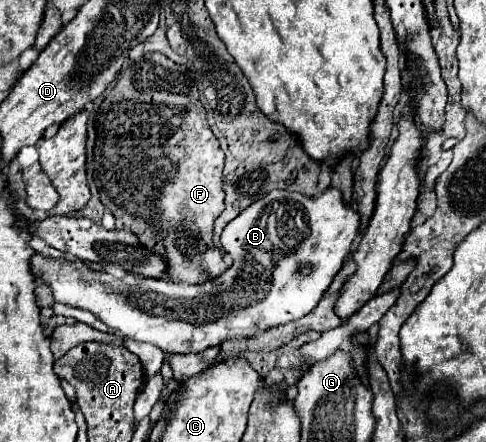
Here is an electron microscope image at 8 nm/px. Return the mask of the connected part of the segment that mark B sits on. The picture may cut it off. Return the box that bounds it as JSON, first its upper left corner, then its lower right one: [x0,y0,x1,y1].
[32,188,360,354]

